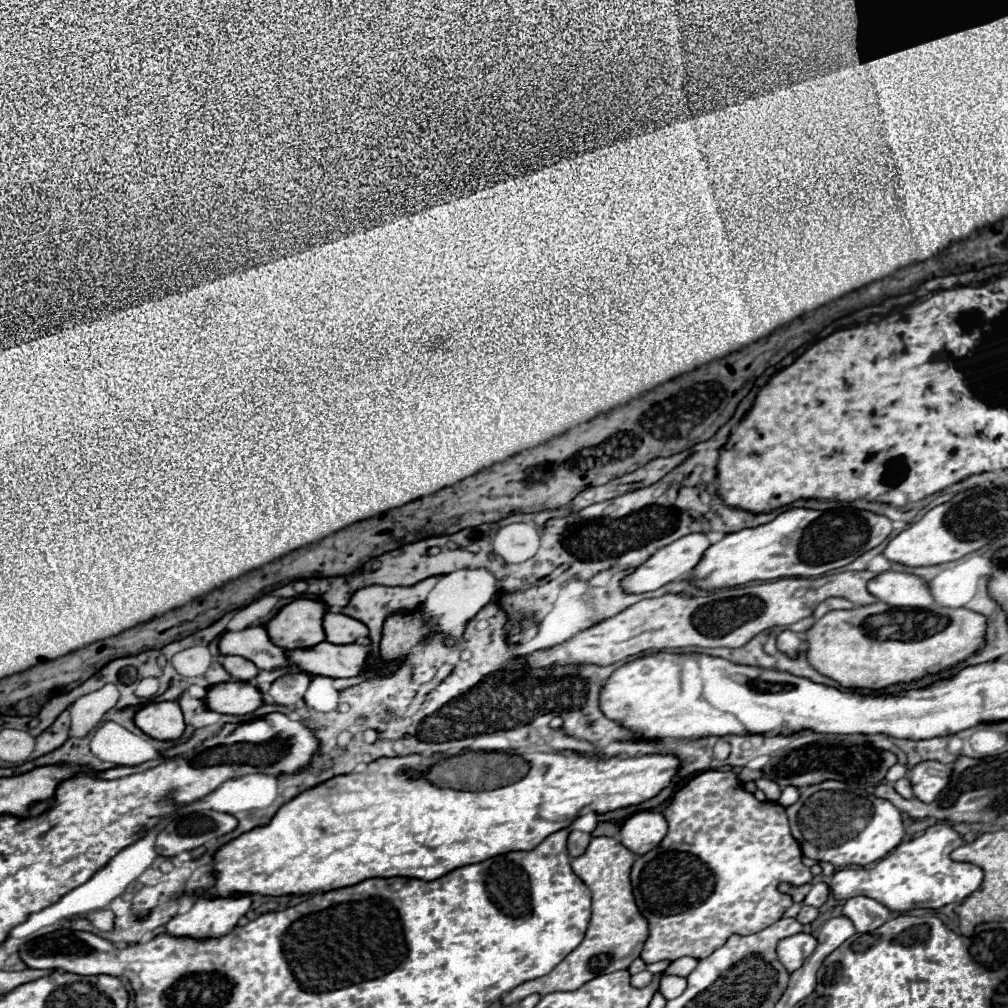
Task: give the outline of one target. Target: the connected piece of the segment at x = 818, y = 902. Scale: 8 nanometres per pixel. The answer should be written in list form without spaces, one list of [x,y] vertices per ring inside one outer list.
[[[818,882],[818,884],[814,884],[812,886],[812,890],[808,892],[808,896],[804,898],[804,904],[808,904],[808,906],[816,906],[816,908],[820,908],[824,902],[826,902],[826,898],[828,898],[828,894],[830,894],[830,890],[828,890],[828,886],[824,884],[824,882]]]

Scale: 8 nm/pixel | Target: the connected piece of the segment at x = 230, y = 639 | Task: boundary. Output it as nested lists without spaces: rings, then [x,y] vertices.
[[[250,626],[240,632],[224,632],[220,636],[220,654],[224,656],[242,656],[254,662],[260,670],[278,670],[294,666],[286,650],[268,640],[264,626]]]

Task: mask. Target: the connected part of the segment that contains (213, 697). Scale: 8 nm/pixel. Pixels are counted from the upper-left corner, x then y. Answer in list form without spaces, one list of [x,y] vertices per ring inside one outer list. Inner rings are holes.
[[[222,682],[208,690],[206,706],[220,714],[252,714],[264,704],[262,692],[248,682]]]

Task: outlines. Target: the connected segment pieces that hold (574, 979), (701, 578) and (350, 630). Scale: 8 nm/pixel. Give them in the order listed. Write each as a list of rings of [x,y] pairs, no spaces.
[[[592,838],[588,850],[572,860],[574,874],[590,888],[592,892],[592,918],[582,944],[570,952],[550,974],[524,982],[502,996],[504,1006],[518,1004],[530,994],[546,996],[558,990],[578,990],[588,980],[610,974],[616,970],[626,970],[632,960],[636,960],[642,952],[642,946],[648,938],[648,922],[640,914],[630,886],[630,868],[636,856],[624,848],[616,838]]]
[[[792,508],[778,514],[772,522],[726,534],[720,542],[712,544],[704,552],[704,560],[696,564],[688,580],[698,590],[712,592],[720,588],[736,588],[754,580],[778,580],[778,578],[814,578],[830,570],[838,570],[854,562],[864,552],[882,544],[892,532],[892,522],[886,516],[878,516],[854,508],[836,508],[830,512],[816,512],[804,508]]]
[[[328,612],[324,616],[324,632],[330,644],[354,644],[368,642],[368,626],[360,624],[360,620],[352,620],[344,614]]]

